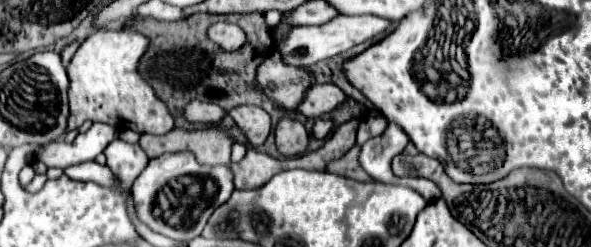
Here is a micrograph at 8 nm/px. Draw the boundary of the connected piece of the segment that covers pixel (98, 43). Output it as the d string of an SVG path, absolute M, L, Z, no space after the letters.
M96 31L86 37L70 59L66 73L70 79L68 87L68 131L78 129L84 121L108 123L118 129L132 129L138 133L166 135L174 129L166 105L154 95L154 89L138 77L138 57L148 49L148 41L136 31Z

